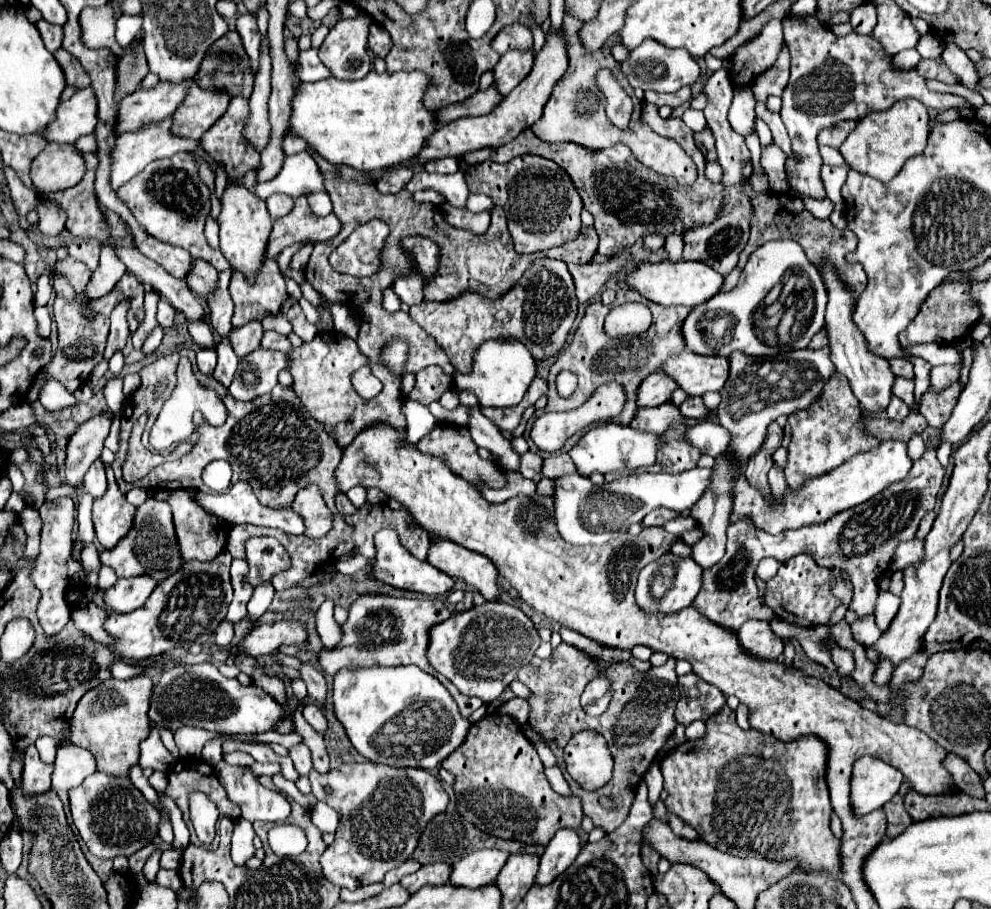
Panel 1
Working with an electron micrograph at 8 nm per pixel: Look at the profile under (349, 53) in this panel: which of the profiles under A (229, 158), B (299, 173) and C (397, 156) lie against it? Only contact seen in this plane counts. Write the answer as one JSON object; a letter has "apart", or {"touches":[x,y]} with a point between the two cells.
{"A":"apart","B":"apart","C":{"touches":[351,80]}}

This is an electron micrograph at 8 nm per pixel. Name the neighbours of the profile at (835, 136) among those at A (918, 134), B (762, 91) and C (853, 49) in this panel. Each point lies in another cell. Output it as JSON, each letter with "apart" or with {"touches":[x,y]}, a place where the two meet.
{"A":{"touches":[848,135]},"B":"apart","C":{"touches":[831,126]}}

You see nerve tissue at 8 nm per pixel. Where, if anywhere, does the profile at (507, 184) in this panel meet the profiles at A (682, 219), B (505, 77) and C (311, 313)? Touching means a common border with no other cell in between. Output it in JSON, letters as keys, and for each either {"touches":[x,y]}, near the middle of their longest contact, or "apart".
{"A":{"touches":[541,157]},"B":"apart","C":"apart"}

